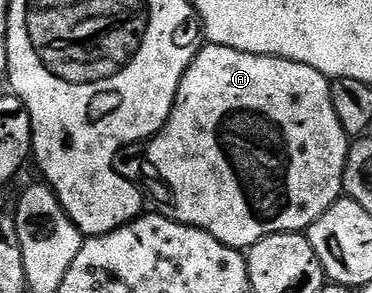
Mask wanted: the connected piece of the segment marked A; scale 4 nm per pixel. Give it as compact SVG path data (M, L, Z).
M207 42L200 47L193 62L185 70L177 86L173 108L165 126L157 135L146 141L147 172L141 173L137 180L145 189L146 195L150 199L152 196L163 207L160 208L162 215L170 216L179 224L188 224L205 230L213 234L213 238L217 238L222 244L227 244L231 248L246 250L253 247L259 240L265 239L266 236L272 236L278 232L302 233L310 228L314 220L321 218L321 214L325 214L325 210L329 210L331 204L344 195L343 171L348 147L348 134L341 126L341 122L337 122L337 110L333 110L331 80L328 77L313 70L313 66L305 66L301 62L276 56L249 54L241 50L233 50L229 46L217 46Z

